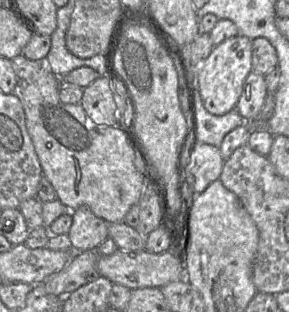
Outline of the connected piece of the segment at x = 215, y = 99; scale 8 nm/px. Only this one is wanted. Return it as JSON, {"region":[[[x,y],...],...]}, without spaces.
{"region":[[[236,35],[213,47],[196,74],[200,97],[208,112],[224,115],[236,107],[246,77],[252,71],[251,57],[252,40],[246,36]]]}

